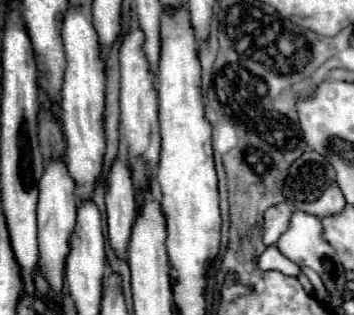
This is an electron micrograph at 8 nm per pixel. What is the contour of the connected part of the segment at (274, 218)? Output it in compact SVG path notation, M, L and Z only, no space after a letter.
M278 203L266 211L264 215L264 243L266 245L274 245L280 239L280 235L290 225L292 213L294 209L288 203Z

